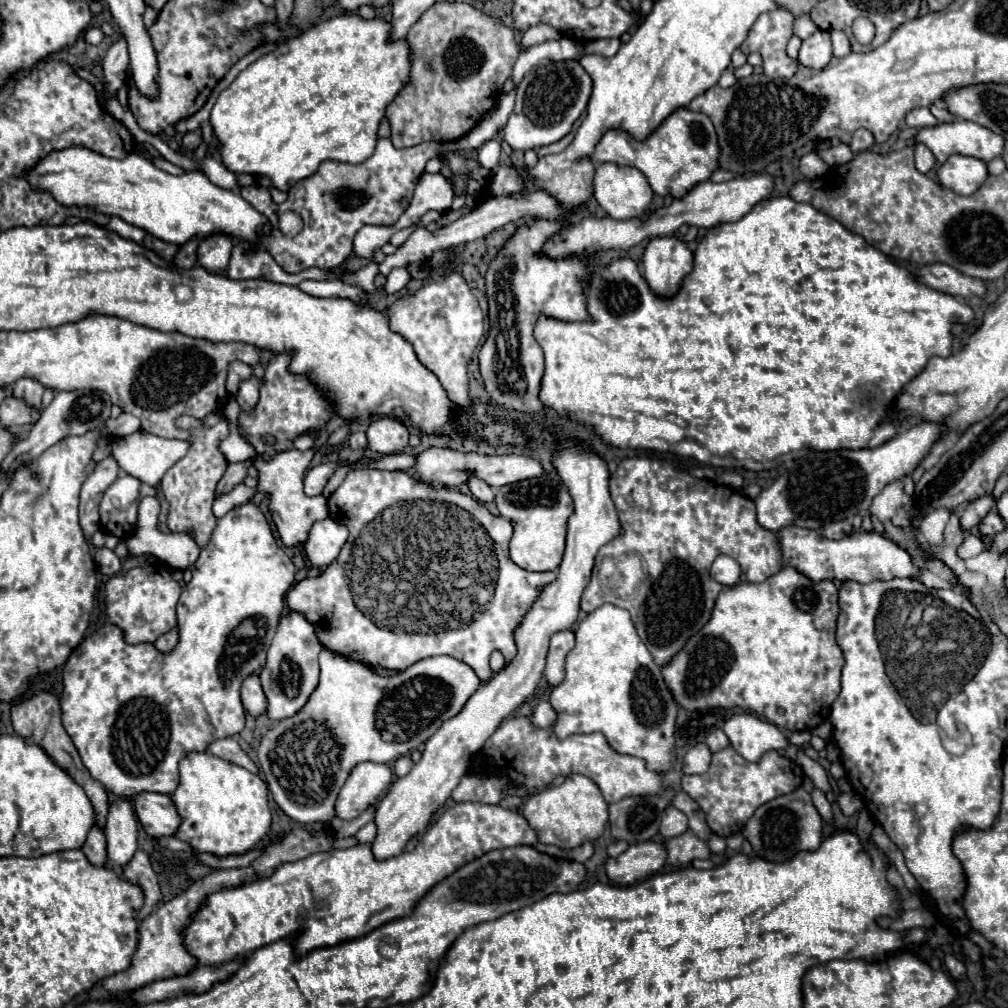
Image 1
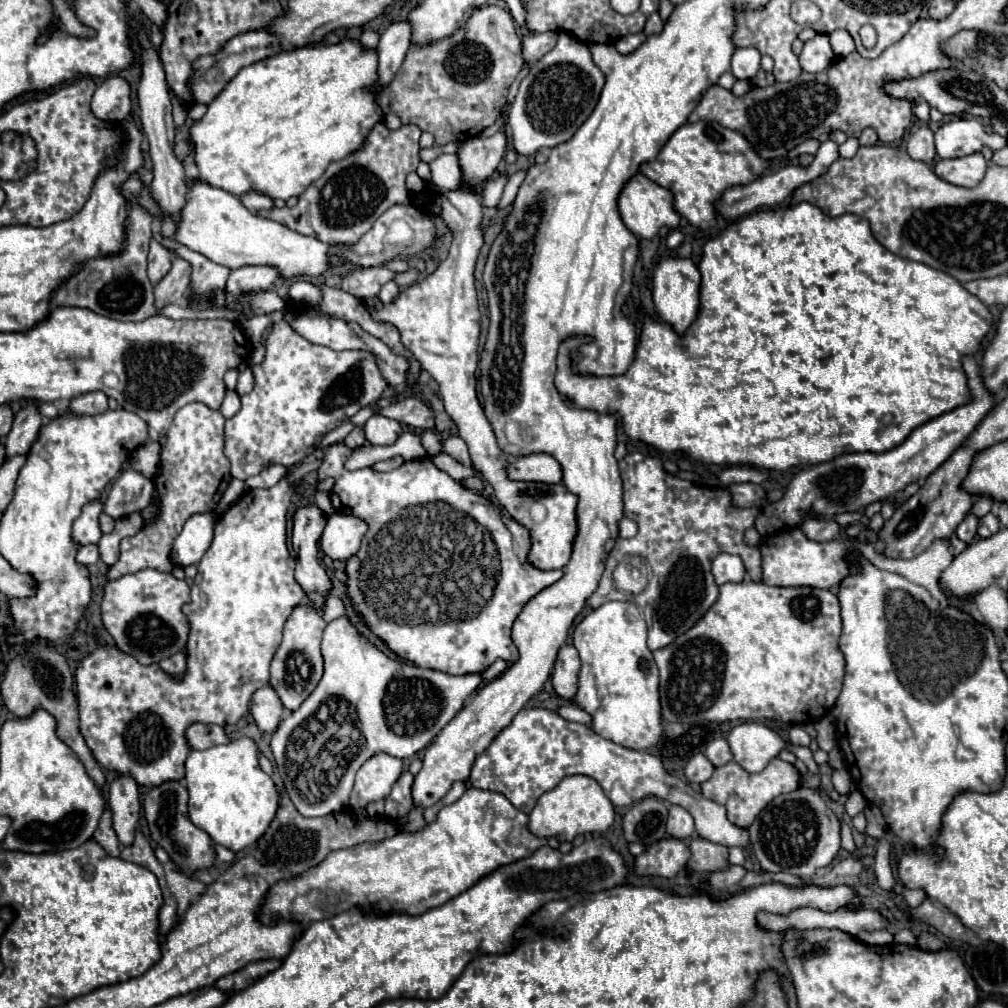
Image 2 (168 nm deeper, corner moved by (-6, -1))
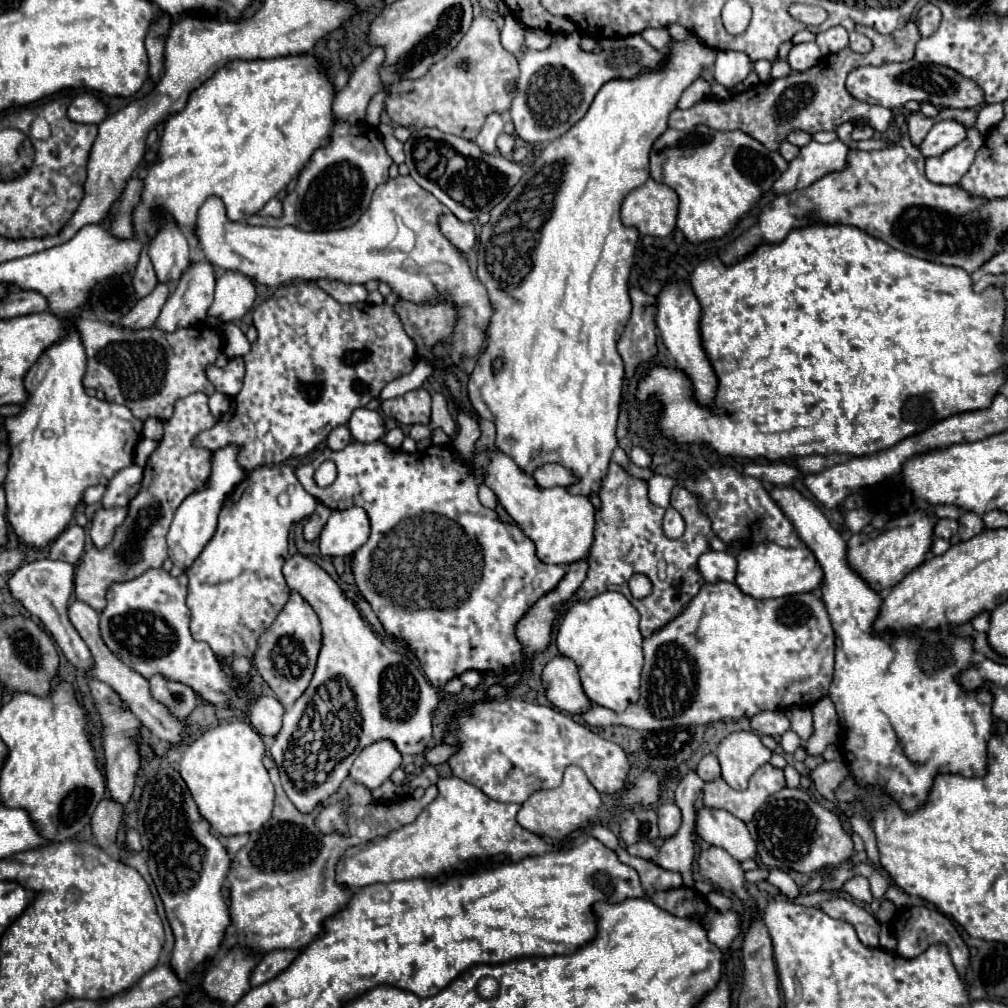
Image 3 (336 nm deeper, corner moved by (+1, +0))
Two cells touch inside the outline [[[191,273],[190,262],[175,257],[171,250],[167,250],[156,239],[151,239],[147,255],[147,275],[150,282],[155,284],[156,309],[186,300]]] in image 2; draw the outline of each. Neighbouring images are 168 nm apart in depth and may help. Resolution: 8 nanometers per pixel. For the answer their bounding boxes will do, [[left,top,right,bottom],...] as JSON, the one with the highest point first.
[[147,239,174,284],[155,257,192,309]]

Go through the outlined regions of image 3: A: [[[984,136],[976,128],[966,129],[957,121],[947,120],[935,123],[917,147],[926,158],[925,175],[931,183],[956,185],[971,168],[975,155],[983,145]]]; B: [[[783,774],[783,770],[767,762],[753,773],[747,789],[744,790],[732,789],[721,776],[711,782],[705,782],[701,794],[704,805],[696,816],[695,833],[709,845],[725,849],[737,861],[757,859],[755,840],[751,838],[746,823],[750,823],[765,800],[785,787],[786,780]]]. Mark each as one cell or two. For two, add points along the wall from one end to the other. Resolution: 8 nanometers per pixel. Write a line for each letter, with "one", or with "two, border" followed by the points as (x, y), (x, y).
A: two, border (968, 129), (965, 137), (960, 142), (938, 156), (926, 158)
B: two, border (703, 806), (728, 810), (745, 824)

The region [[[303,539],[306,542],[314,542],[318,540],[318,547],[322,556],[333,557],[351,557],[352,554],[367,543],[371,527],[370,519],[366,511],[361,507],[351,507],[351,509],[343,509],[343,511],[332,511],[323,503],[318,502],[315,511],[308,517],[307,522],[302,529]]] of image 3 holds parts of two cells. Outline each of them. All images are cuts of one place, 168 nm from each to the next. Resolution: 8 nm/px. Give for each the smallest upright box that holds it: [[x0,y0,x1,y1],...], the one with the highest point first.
[[303,502,331,542],[318,507,370,557]]

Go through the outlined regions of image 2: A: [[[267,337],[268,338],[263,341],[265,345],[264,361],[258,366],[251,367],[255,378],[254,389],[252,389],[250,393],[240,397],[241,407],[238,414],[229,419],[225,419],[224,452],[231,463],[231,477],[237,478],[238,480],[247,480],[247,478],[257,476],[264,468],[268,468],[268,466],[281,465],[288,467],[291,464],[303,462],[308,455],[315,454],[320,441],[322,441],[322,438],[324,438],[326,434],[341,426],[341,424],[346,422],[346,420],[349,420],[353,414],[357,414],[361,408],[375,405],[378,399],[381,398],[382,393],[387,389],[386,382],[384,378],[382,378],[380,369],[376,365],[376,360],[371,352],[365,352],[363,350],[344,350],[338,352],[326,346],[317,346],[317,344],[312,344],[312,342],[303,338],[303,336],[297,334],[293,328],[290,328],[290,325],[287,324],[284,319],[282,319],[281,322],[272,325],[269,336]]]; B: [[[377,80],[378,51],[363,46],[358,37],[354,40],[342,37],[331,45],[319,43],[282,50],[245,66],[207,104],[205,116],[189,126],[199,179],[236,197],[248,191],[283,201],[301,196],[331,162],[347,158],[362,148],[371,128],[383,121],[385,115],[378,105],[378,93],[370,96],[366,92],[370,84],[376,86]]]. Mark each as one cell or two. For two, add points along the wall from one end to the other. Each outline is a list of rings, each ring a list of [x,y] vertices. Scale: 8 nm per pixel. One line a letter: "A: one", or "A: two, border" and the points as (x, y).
A: one
B: one

